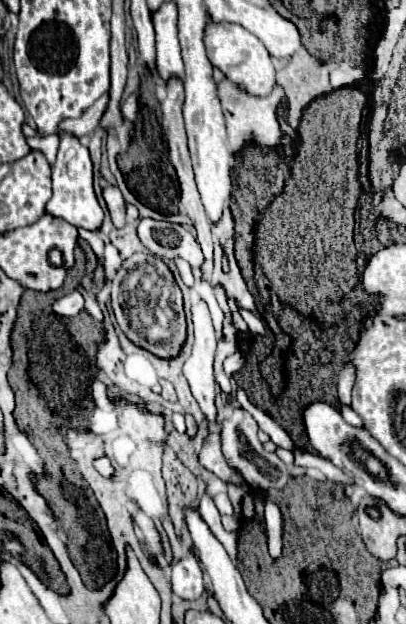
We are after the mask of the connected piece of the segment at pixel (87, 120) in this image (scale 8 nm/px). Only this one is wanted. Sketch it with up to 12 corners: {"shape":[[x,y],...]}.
{"shape":[[110,96],[98,98],[80,118],[62,120],[58,132],[92,134]]}

